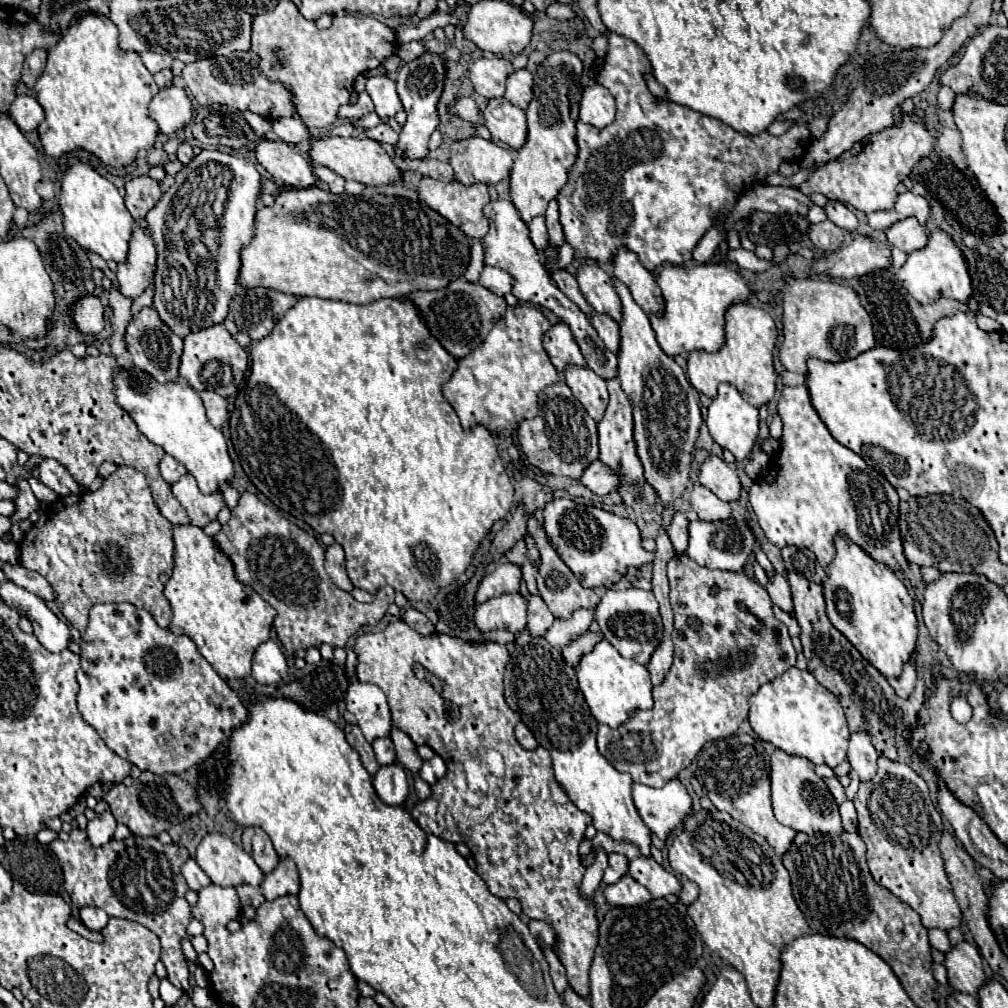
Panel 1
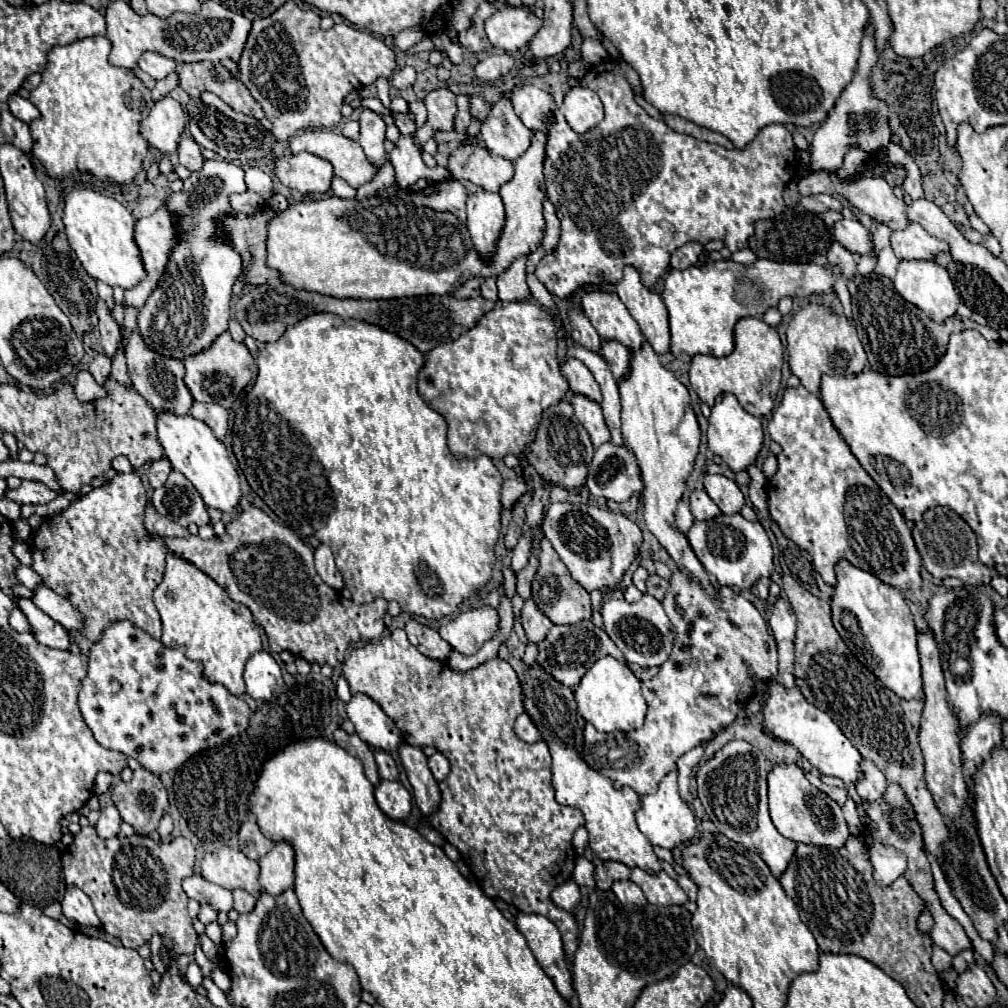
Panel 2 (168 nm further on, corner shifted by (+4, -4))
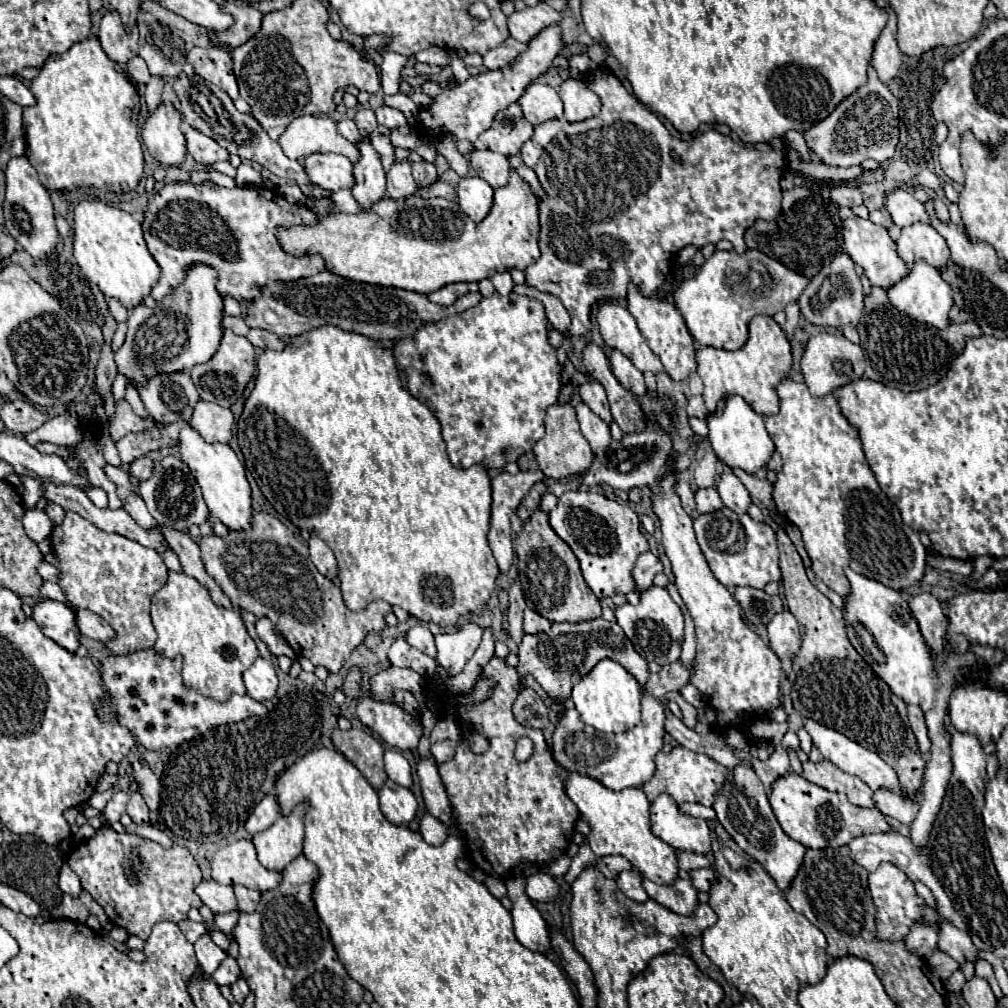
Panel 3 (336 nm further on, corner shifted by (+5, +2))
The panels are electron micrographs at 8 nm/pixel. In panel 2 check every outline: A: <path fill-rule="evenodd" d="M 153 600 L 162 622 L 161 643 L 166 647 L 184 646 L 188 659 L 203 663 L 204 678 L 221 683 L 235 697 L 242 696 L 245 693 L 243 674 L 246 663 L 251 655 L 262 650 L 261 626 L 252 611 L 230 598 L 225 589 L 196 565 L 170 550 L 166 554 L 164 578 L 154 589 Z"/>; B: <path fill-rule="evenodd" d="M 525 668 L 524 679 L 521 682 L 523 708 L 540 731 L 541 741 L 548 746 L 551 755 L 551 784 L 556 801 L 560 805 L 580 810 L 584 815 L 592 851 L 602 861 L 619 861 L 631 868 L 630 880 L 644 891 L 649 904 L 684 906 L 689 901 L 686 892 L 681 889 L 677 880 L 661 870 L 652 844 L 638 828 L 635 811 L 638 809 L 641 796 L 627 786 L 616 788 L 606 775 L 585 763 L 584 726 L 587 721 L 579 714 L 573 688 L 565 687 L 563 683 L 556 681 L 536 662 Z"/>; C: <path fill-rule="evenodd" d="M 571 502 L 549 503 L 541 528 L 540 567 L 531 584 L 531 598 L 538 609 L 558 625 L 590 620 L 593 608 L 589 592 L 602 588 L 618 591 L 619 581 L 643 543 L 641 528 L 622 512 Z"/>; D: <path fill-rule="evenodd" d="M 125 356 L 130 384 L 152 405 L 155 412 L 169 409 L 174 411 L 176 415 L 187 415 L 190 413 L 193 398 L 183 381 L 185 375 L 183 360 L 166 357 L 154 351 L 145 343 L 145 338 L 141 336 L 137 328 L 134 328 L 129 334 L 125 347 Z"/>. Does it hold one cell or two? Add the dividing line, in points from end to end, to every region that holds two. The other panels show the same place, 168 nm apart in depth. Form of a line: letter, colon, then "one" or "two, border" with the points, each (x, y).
A: one
B: two, border (631, 868), (637, 866), (651, 873), (661, 870)
C: two, border (542, 537), (549, 542), (569, 574), (588, 592)
D: one

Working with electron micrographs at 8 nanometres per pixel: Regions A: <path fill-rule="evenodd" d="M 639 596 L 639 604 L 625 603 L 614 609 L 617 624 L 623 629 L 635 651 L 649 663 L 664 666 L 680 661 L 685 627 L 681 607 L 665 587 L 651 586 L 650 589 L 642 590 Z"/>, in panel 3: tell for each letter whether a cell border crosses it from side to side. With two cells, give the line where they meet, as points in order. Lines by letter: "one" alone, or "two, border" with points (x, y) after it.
A: one

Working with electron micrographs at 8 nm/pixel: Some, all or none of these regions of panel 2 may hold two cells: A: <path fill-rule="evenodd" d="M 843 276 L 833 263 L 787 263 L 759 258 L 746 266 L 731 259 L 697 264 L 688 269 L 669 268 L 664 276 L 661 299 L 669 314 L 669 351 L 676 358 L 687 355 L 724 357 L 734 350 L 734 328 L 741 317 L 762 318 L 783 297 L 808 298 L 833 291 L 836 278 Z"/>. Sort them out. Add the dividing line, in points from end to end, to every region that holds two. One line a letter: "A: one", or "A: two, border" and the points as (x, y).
A: one

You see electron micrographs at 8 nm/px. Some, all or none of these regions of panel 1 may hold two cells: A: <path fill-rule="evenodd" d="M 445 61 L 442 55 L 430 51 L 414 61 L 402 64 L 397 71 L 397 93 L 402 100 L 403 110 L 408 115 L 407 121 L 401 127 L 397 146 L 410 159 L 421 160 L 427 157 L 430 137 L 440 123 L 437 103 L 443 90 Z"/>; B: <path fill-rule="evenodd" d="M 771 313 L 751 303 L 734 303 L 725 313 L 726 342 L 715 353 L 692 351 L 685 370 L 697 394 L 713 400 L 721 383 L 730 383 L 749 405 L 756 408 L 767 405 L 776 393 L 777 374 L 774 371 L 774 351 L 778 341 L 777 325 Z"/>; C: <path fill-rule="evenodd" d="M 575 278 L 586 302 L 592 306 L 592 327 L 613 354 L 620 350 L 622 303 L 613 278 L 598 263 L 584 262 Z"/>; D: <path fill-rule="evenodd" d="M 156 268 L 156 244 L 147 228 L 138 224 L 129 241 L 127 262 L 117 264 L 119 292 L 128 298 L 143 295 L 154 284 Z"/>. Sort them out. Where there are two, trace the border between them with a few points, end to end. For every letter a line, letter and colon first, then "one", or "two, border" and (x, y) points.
A: one
B: one
C: two, border (593, 312), (607, 314), (619, 324)
D: one

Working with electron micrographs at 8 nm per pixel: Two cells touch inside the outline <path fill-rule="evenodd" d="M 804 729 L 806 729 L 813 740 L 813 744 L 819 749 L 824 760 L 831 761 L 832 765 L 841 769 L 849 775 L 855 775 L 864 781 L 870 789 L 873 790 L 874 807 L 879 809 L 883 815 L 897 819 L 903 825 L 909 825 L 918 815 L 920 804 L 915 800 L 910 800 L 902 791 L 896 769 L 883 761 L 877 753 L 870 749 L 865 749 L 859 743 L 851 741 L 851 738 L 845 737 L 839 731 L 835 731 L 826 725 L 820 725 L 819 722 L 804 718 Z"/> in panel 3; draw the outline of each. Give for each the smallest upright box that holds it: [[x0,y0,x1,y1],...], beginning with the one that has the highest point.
[[803,718,906,796],[873,789,920,825]]

